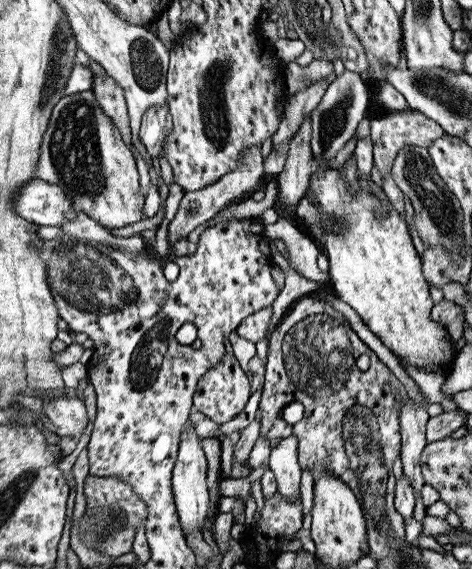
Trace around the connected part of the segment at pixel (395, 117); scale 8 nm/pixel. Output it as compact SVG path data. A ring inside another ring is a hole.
M396 112L396 114L388 114L380 120L372 120L370 122L370 138L372 138L372 146L374 146L374 166L378 168L378 172L384 176L386 170L392 166L392 160L396 158L398 150L402 150L404 146L420 146L420 148L428 148L434 140L450 136L440 124L436 124L434 120L426 118L422 112Z

